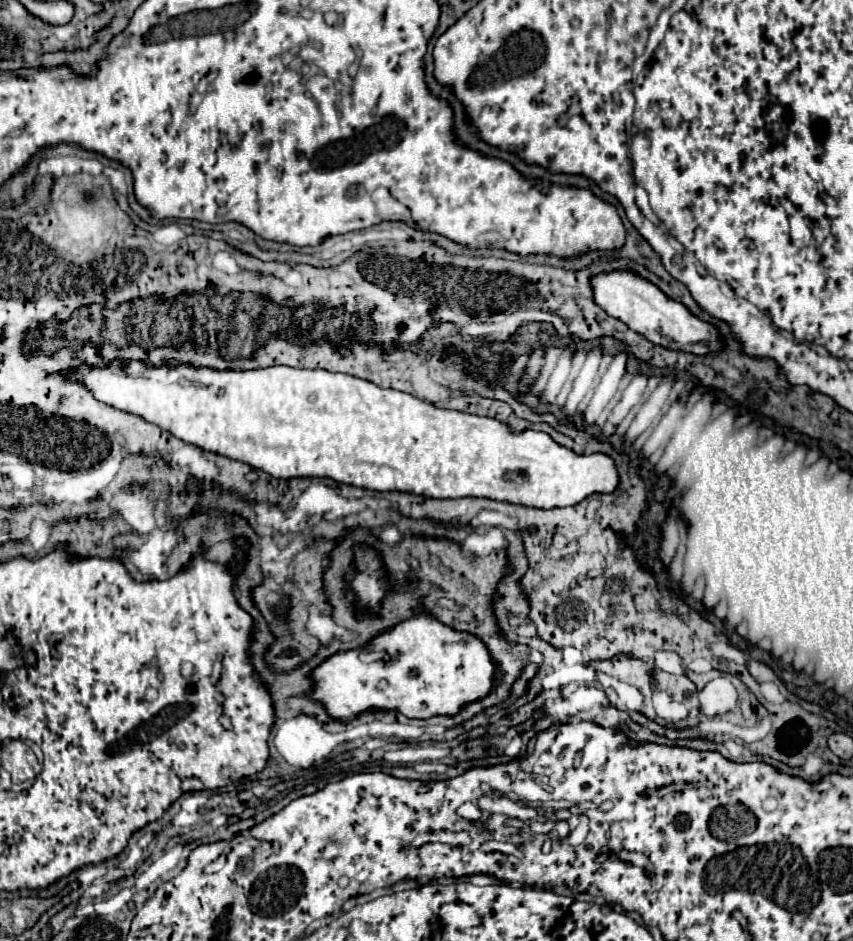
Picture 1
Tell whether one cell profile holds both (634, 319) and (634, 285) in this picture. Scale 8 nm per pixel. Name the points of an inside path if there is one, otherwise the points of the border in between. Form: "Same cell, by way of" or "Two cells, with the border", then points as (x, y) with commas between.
Same cell, by way of (636, 300)

